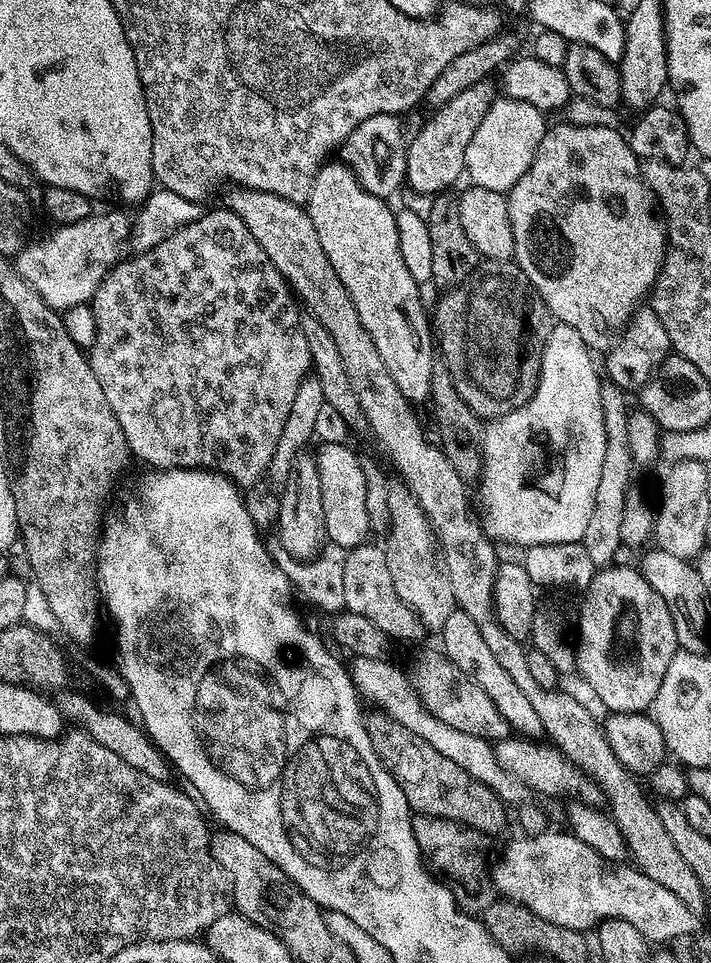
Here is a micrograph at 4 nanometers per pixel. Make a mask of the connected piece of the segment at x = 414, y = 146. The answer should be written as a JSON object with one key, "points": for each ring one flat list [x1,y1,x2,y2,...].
{"points":[[488,82,475,84,462,94,454,94,446,106,435,109,429,120,425,119,420,127,415,129,412,141,408,147,406,158,406,184,412,187,413,193,421,196,435,196,449,191,459,176,465,175,464,159,466,146,470,146,470,138,474,138,474,130,486,118,486,110,494,99,494,93]]}

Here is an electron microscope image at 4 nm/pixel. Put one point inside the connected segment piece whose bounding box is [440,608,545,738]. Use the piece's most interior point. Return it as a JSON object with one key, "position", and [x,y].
{"position":[462,641]}

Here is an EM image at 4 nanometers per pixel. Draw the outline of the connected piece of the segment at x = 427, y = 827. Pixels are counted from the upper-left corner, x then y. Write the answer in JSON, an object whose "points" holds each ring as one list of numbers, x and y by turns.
{"points":[[413,815,413,836,421,850,421,858,429,869,452,889,460,908,469,914,482,914,494,902,494,887,489,869,484,869,484,851,489,837,446,818]]}

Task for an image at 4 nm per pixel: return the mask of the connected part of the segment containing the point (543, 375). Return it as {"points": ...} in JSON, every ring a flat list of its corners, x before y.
{"points":[[556,322,553,325,546,336,546,340,542,342,541,368,533,396,520,408,515,408,514,411,507,412,504,416,497,416,495,420,487,421,482,428,480,453,484,459,484,465,480,467,478,481,478,487,480,487,480,514,478,510,478,520,483,525,483,530,489,539,500,544,501,542,504,544,522,544,521,546,529,547,581,542,592,510,594,510,594,499,596,489,600,483,605,450,605,428,601,410,602,380,599,380,594,362,590,356,592,355,591,349,582,340,578,330,575,330,572,326,566,326,562,322]]}

